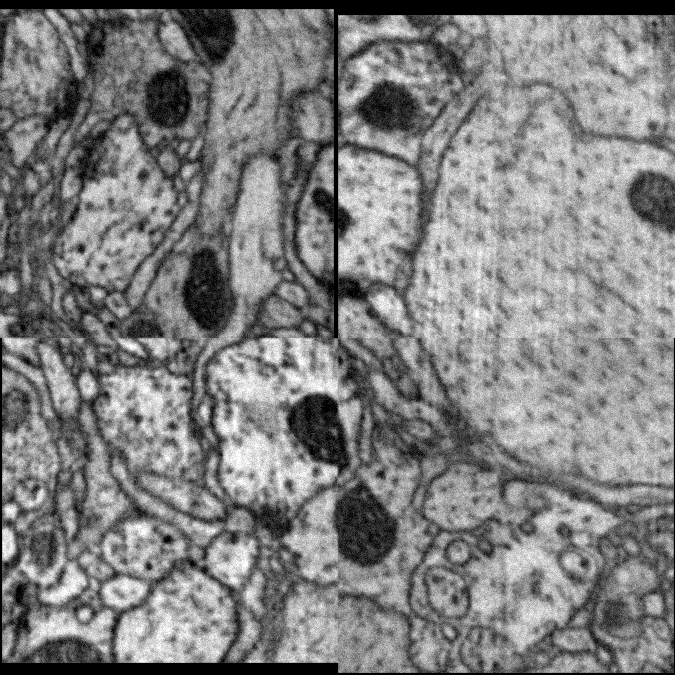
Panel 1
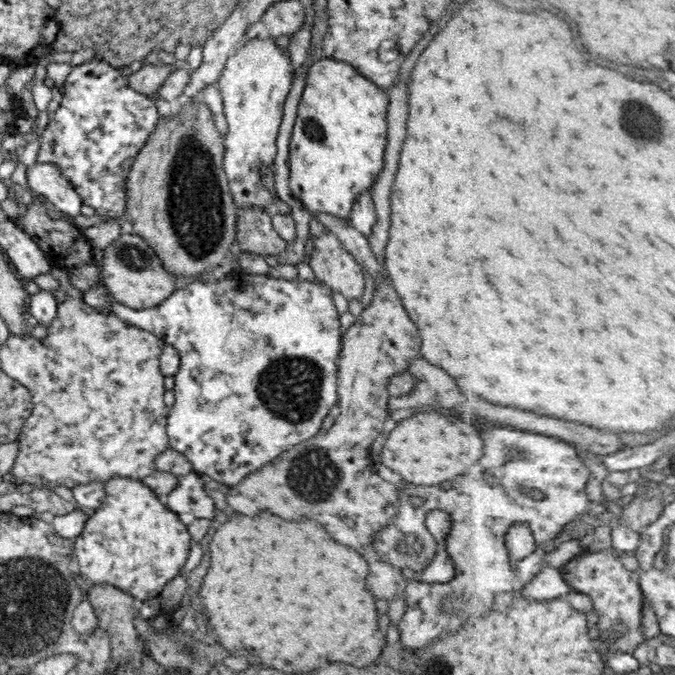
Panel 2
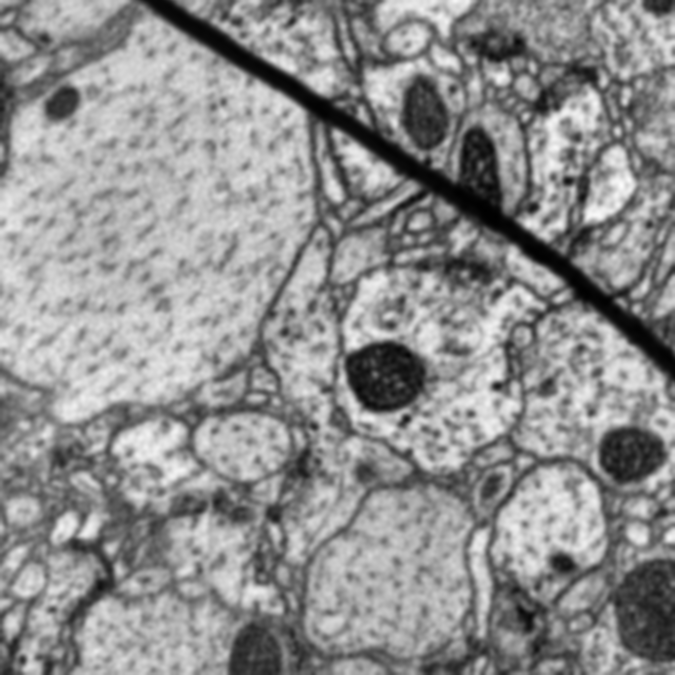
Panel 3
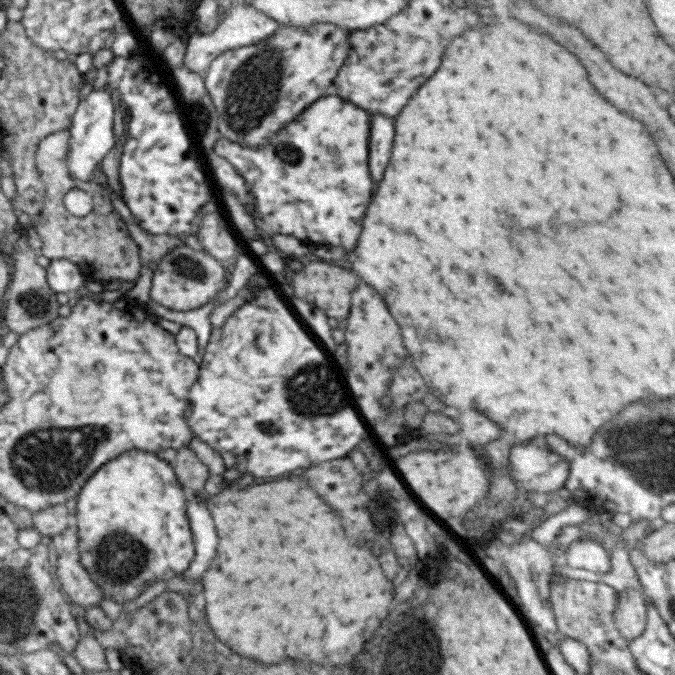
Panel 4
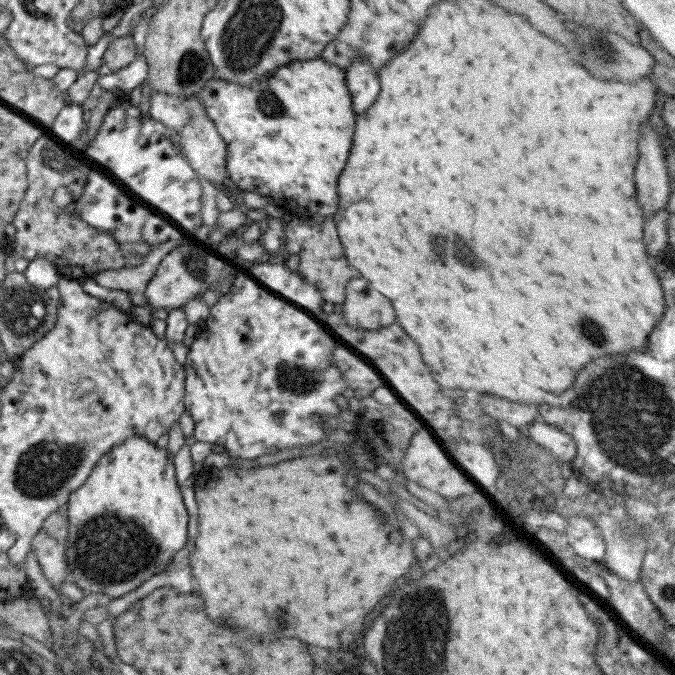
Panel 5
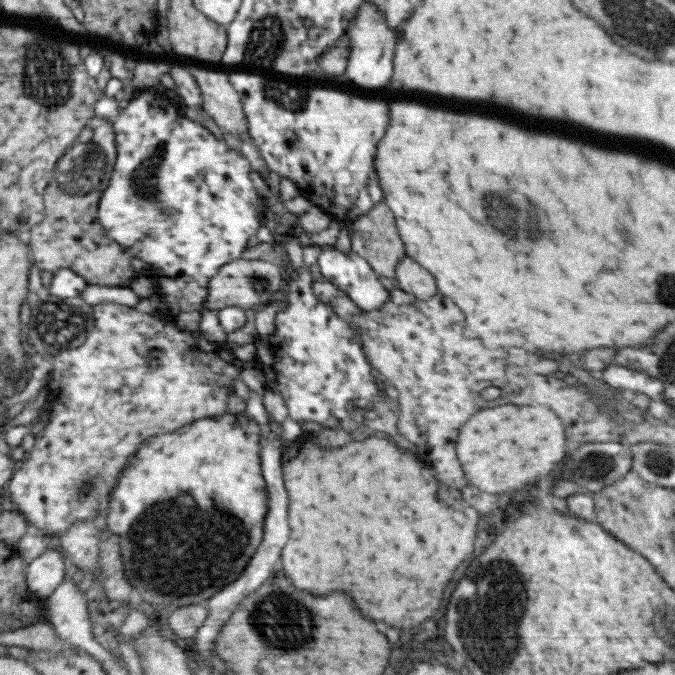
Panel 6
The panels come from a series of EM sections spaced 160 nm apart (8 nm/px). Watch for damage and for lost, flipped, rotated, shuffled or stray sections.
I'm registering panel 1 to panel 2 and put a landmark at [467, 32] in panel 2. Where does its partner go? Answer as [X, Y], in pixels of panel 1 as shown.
[481, 106]

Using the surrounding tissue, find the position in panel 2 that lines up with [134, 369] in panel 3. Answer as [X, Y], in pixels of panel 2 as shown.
[555, 372]

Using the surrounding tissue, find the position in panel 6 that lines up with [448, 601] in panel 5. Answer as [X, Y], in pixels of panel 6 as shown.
[521, 583]

